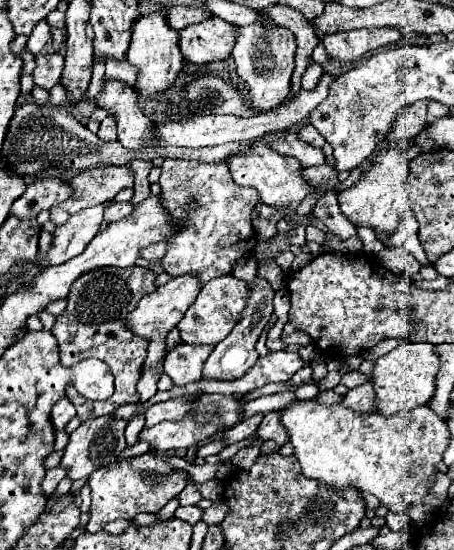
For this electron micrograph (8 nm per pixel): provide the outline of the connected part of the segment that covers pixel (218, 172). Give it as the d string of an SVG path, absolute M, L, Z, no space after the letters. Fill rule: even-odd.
M165 160L161 166L159 184L163 190L165 206L183 226L177 236L167 240L169 250L161 264L165 272L171 276L193 272L201 278L201 282L231 274L233 262L251 252L257 244L257 236L251 226L251 212L259 202L257 192L253 188L237 186L225 162L201 164L193 160ZM189 198L195 198L199 206L187 218L183 206Z

